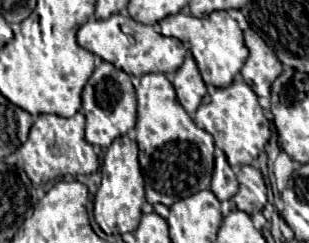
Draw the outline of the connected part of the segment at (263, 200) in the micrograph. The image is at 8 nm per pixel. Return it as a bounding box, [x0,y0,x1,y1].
[233,166,267,216]

